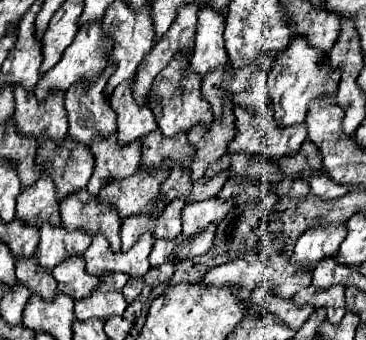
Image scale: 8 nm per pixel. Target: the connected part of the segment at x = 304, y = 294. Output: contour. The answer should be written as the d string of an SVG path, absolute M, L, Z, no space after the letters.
M313 286L303 288L301 292L297 292L293 296L293 300L297 304L313 304L315 308L325 306L327 308L327 318L329 322L341 322L341 318L345 316L345 288L337 286L337 288L327 288L327 290L319 290Z

